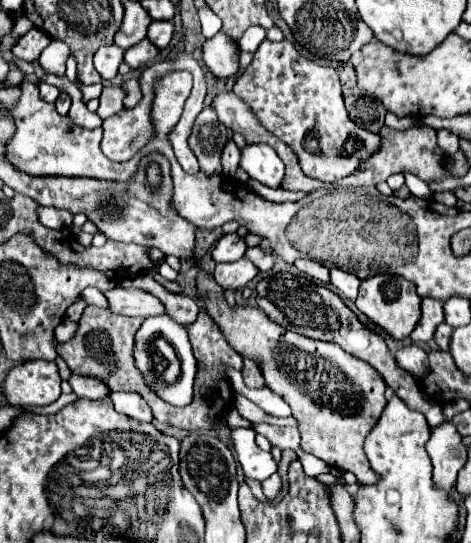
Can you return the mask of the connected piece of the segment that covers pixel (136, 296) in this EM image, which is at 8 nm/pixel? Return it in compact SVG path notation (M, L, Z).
M115 287L105 293L109 299L109 309L117 315L127 317L149 317L149 315L163 315L165 305L151 293L141 289L123 289Z

